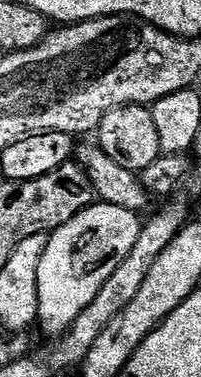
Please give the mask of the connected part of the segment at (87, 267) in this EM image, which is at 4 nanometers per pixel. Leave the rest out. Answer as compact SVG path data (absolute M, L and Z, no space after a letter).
M95 202L84 208L72 221L68 221L63 227L58 227L46 240L44 257L40 257L40 268L37 277L38 299L38 325L43 331L60 337L65 334L76 319L92 303L96 294L100 293L101 286L116 271L117 266L128 257L134 245L136 237L140 237L143 220L137 214L128 209L120 209L111 203Z

